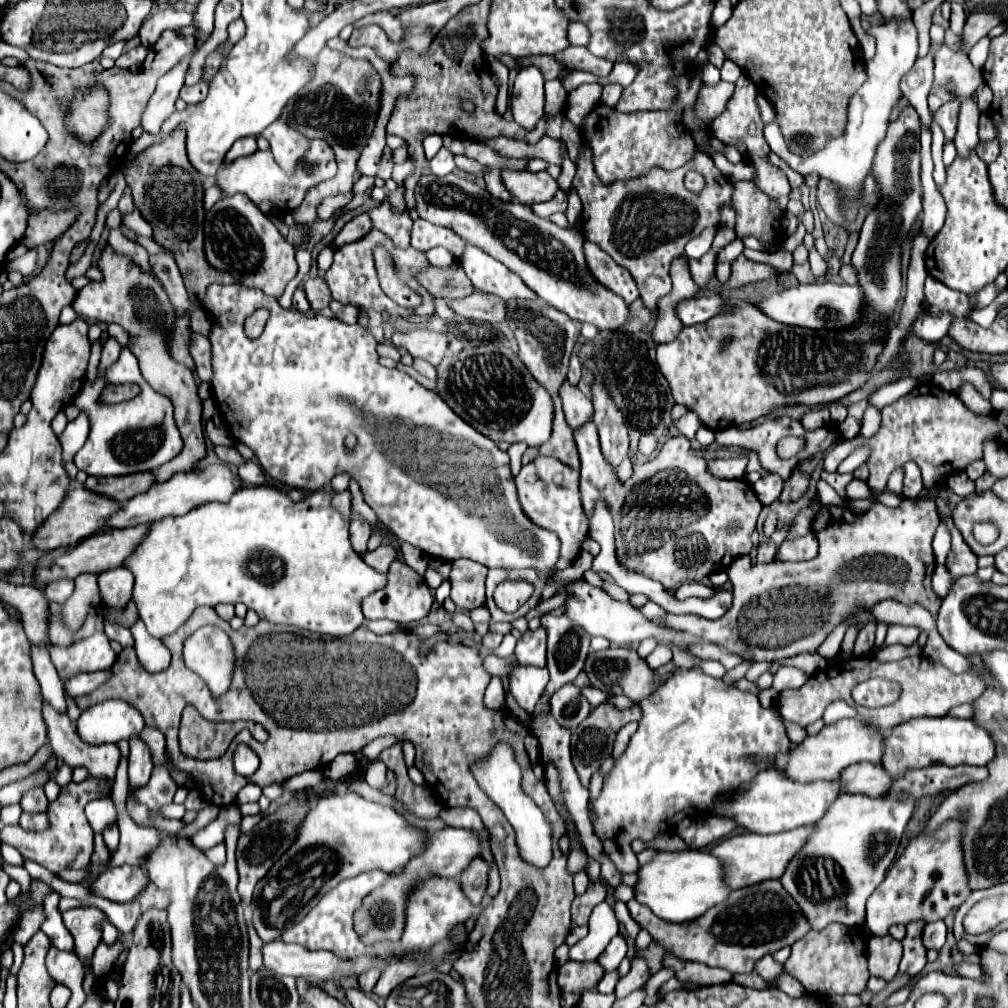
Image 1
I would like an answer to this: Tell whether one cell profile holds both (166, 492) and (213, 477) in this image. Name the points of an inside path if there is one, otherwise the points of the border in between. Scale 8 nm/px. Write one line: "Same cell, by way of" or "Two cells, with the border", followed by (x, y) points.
Same cell, by way of (192, 489)

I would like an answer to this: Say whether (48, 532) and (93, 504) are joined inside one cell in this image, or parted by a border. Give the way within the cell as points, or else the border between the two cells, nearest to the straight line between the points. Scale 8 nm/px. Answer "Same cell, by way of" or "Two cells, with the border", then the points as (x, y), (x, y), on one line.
Same cell, by way of (71, 521)

